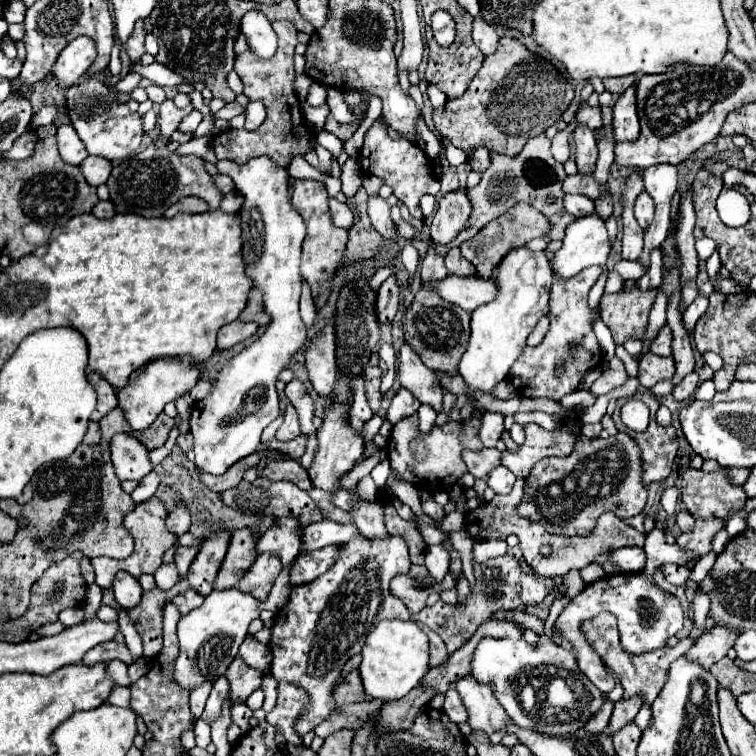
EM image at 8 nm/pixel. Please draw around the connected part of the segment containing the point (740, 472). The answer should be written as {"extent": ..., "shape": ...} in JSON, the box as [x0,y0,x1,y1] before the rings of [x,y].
{"extent":[726,467,750,487],"shape":[[[726,467],[726,475],[732,479],[732,483],[736,485],[736,487],[742,487],[744,483],[746,483],[746,479],[748,479],[748,475],[750,475],[750,469],[736,469],[736,467]]]}

